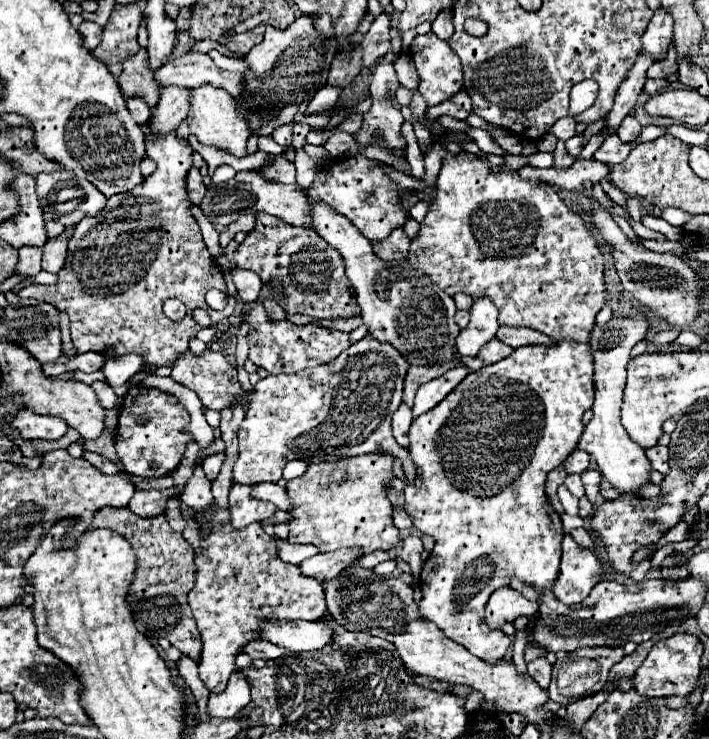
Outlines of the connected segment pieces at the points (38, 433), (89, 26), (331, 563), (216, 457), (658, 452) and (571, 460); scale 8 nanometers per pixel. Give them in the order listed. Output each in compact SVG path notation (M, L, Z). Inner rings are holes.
M21 408L17 414L9 414L7 424L17 428L23 440L57 440L67 432L67 424L63 420L29 412L29 408Z
M83 22L83 24L79 26L79 32L81 32L83 42L85 42L85 46L87 46L89 50L97 48L97 44L101 42L101 36L103 36L103 28L97 26L95 22Z
M339 548L329 554L317 554L299 564L301 572L305 576L317 578L317 580L331 580L335 578L341 570L345 570L349 564L357 562L363 558L361 548Z
M223 452L221 454L213 454L213 456L207 456L203 460L203 470L205 470L205 476L209 480L215 480L217 478L217 474L219 474L219 470L223 466L223 460L225 460L225 454Z
M655 444L653 448L647 448L645 452L647 452L647 458L649 458L653 470L657 470L661 474L669 472L669 450L667 450L667 446Z
M575 450L573 456L569 456L565 462L563 462L563 468L567 474L581 474L589 468L589 454L587 452L581 452L581 450Z

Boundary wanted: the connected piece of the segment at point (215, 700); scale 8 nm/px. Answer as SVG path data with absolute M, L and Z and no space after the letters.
M233 672L233 676L229 678L229 684L223 692L211 694L209 702L207 702L207 710L213 718L231 718L237 712L241 712L249 702L251 702L251 694L249 694L249 682L245 680L243 672Z

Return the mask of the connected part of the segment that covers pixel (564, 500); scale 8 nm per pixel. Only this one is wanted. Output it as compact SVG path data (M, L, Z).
M563 484L559 486L559 500L561 500L561 504L563 504L563 508L565 508L567 514L575 516L579 512L579 500Z

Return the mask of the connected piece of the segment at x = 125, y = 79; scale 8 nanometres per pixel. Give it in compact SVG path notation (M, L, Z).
M139 50L135 56L125 60L119 76L119 86L125 96L141 96L153 108L161 88L153 80L153 72L147 66L147 50Z

